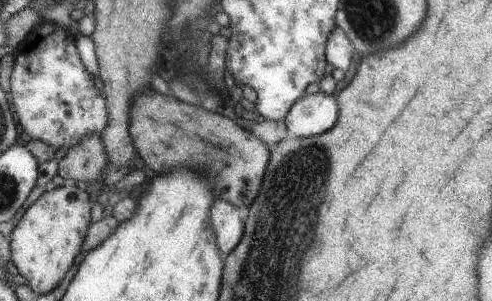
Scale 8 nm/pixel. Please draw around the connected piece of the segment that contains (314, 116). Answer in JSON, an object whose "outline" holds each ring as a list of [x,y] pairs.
{"outline":[[[319,90],[317,94],[305,94],[293,104],[284,118],[283,123],[286,126],[288,136],[309,138],[327,132],[337,122],[337,112],[339,112],[337,106],[339,106],[338,100],[333,95],[323,92],[323,90]]]}

